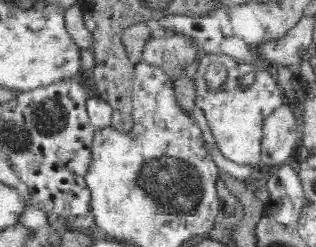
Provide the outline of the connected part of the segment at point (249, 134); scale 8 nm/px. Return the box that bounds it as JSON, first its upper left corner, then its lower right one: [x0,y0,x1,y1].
[193,53,287,164]

